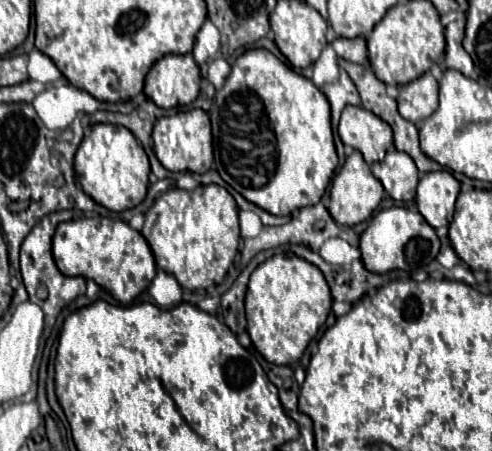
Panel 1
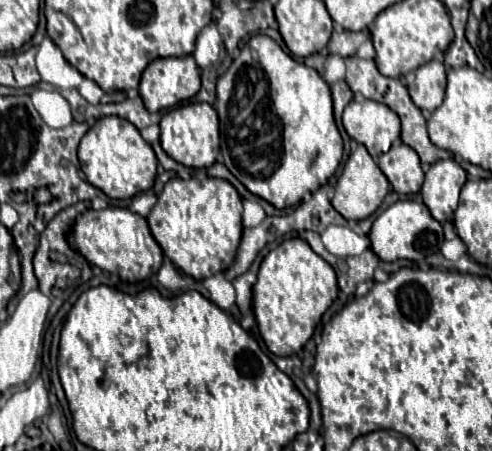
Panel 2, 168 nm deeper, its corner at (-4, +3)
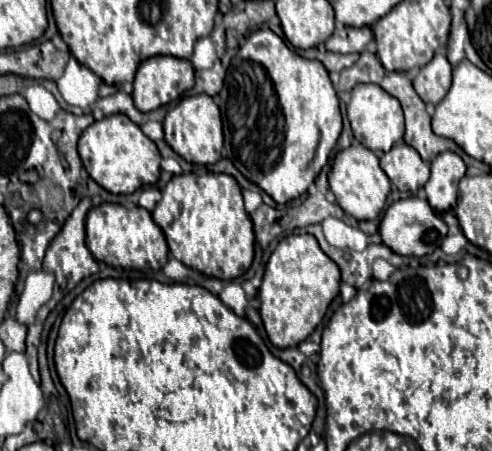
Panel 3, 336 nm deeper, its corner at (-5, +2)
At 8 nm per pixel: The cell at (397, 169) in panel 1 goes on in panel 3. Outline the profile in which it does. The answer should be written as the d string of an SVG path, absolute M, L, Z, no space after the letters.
M398 142L396 146L392 146L390 152L380 154L380 166L390 182L400 192L408 194L416 194L430 178L430 166L412 146L404 142Z

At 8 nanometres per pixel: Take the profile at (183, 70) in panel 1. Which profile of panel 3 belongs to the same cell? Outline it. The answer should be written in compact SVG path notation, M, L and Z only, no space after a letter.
M154 56L140 64L134 80L134 104L140 112L152 112L160 104L178 100L194 86L194 66L190 60Z

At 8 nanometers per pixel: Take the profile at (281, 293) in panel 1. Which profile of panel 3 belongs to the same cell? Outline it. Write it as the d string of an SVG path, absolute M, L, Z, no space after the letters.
M310 234L286 236L272 252L264 280L258 290L260 316L266 334L276 348L292 348L304 342L318 322L322 322L330 302L338 296L340 270L338 266L320 250L318 242Z

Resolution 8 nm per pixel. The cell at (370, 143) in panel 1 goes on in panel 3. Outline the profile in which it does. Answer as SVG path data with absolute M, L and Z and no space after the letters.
M360 84L352 90L352 100L348 104L348 120L356 140L360 140L372 152L390 150L392 144L404 136L404 116L400 102L376 84Z

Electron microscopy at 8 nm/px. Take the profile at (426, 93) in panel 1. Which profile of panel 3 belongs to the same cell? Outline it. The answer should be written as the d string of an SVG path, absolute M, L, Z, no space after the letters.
M438 50L424 68L418 70L414 78L414 90L426 104L438 104L450 90L452 84L452 66L446 60L446 52Z

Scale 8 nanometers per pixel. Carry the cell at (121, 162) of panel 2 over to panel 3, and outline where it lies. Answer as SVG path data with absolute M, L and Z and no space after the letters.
M112 114L88 126L78 142L84 170L112 194L134 194L142 186L156 184L160 176L160 152L156 144L124 114Z

